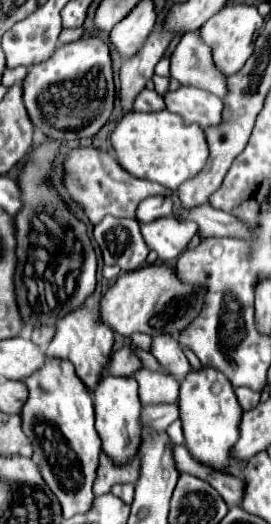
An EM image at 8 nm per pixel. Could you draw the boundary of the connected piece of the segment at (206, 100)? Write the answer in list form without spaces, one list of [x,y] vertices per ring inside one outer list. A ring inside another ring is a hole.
[[[179,87],[165,95],[167,111],[181,115],[187,123],[197,123],[201,129],[223,123],[223,101],[209,91],[197,87]]]

